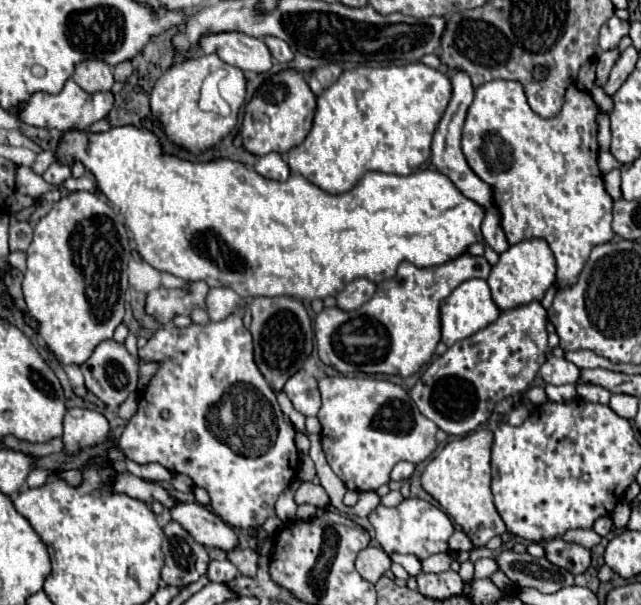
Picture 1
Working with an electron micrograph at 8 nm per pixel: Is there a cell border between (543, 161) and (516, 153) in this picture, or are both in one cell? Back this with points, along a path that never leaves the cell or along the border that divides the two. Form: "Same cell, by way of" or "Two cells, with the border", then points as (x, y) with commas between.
Same cell, by way of (521, 144)

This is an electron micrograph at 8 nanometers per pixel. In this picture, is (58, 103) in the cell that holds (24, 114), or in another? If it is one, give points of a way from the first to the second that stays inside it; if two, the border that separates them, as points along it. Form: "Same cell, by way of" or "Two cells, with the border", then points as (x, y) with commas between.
Same cell, by way of (42, 108)

